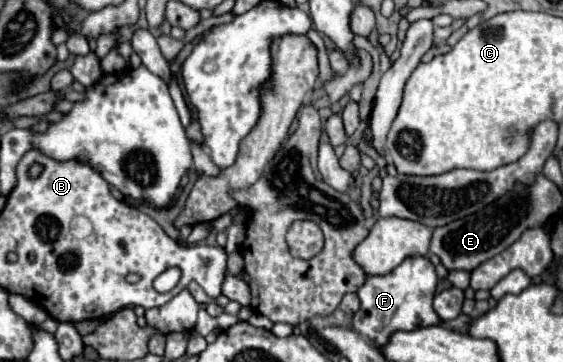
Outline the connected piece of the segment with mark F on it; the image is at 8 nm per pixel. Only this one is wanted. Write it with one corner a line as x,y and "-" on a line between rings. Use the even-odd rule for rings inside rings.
426,256
406,258
392,272
384,276
370,276
364,282
364,286
358,290
360,310
352,316
350,326
362,336
372,338
374,344
378,346
386,346
388,338
398,330
438,326
442,324
442,320
432,308
436,286
438,286
438,278
436,278
432,262

